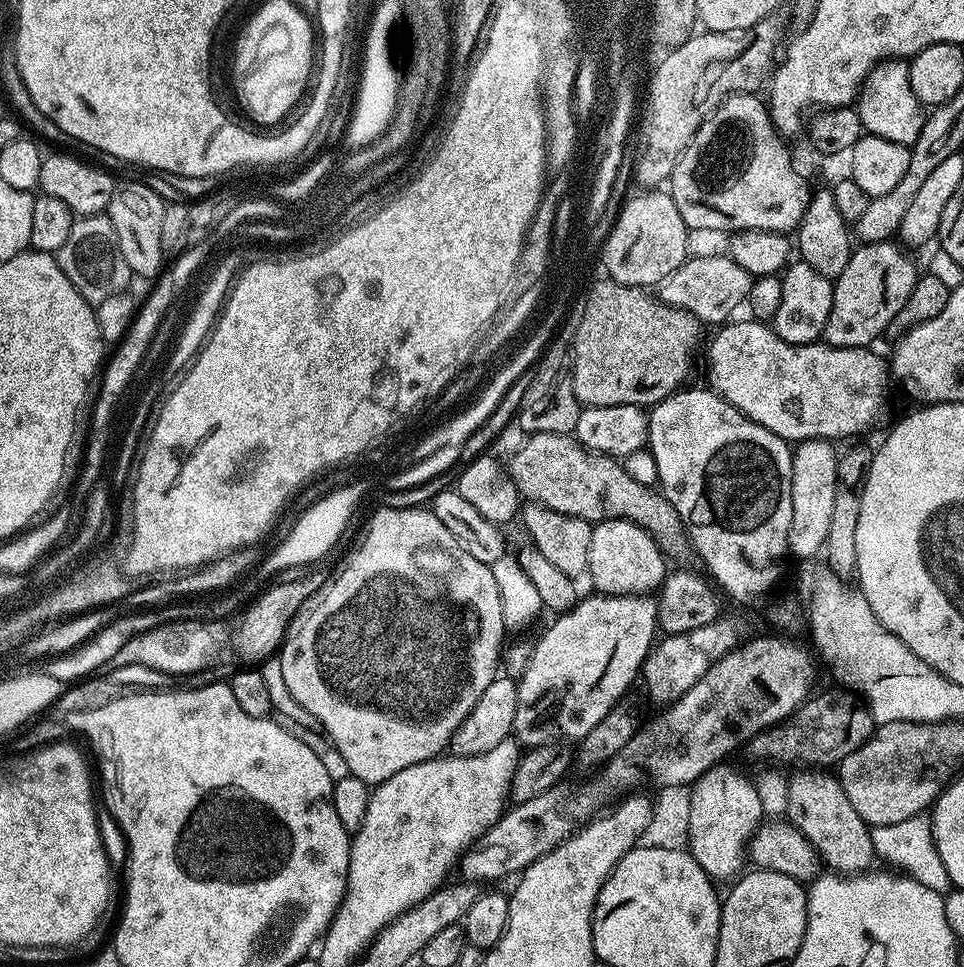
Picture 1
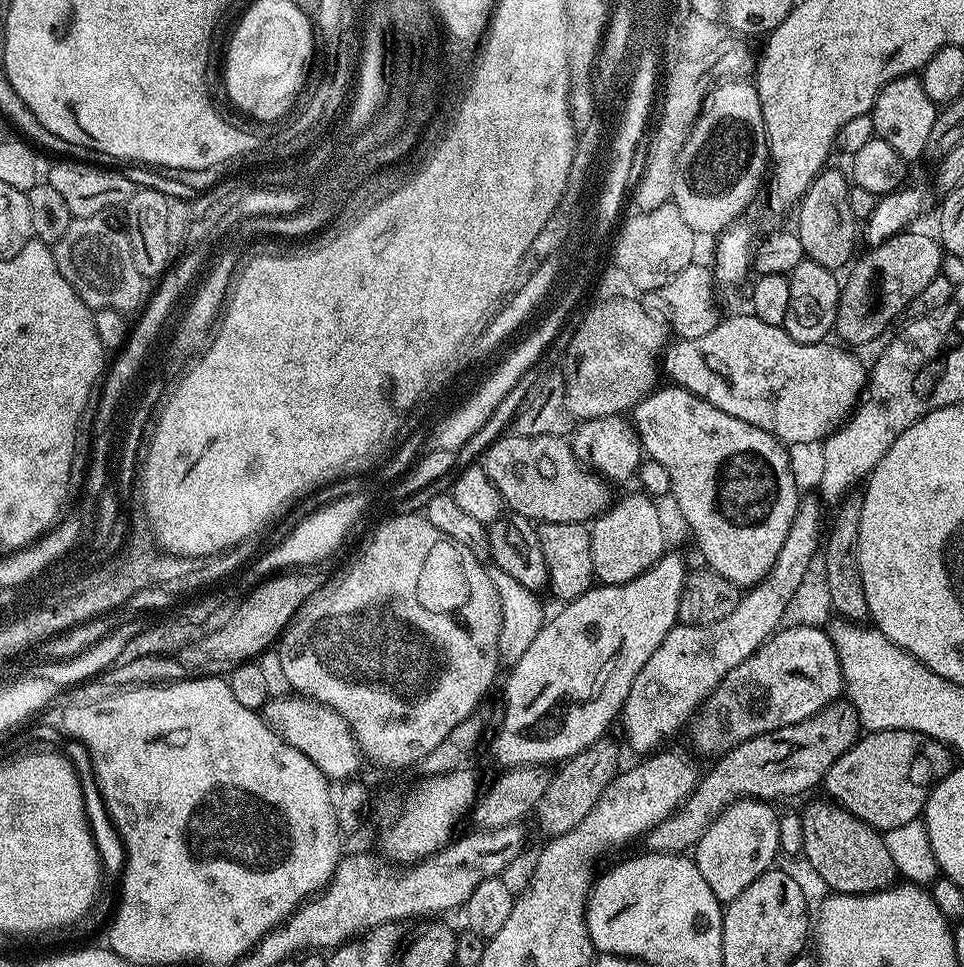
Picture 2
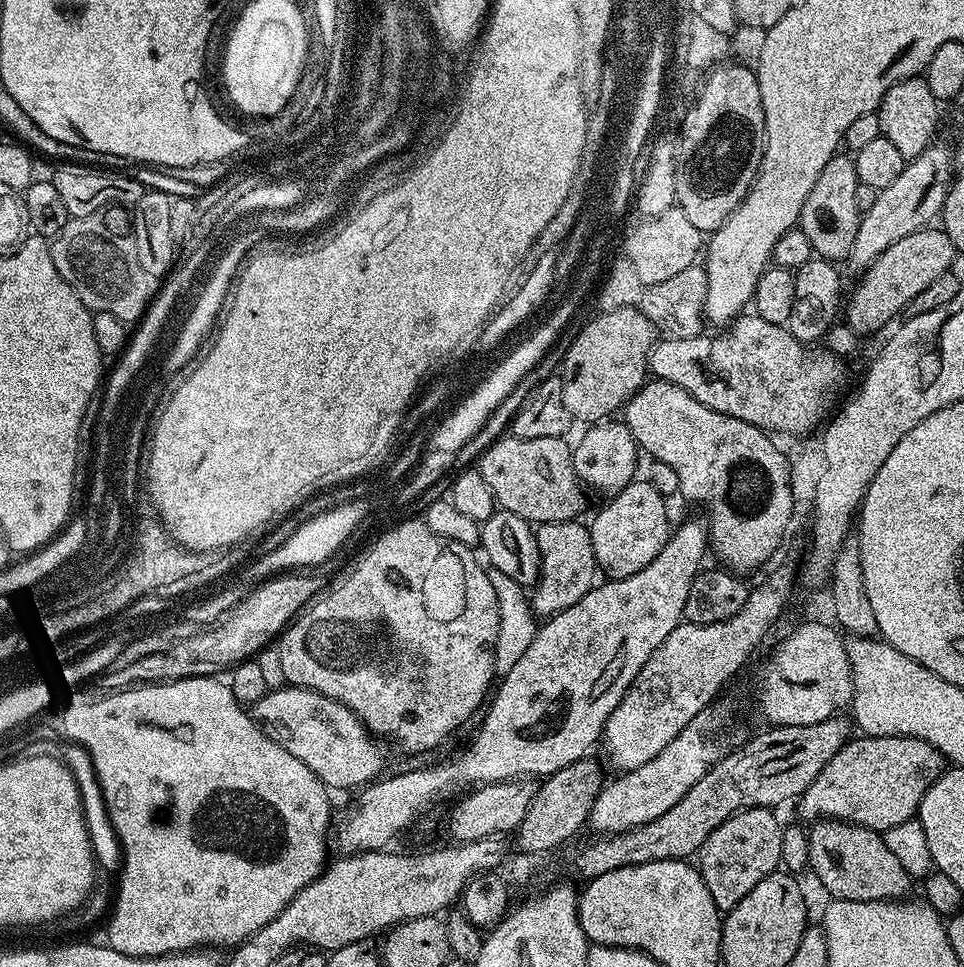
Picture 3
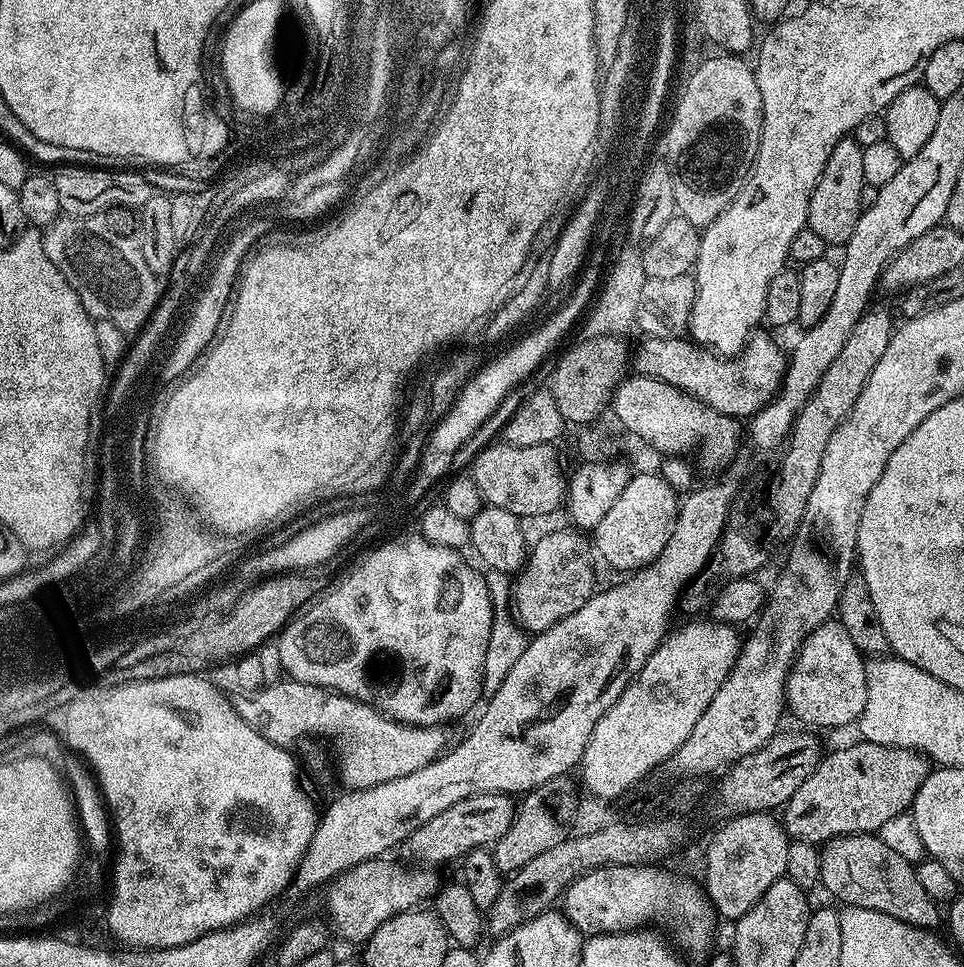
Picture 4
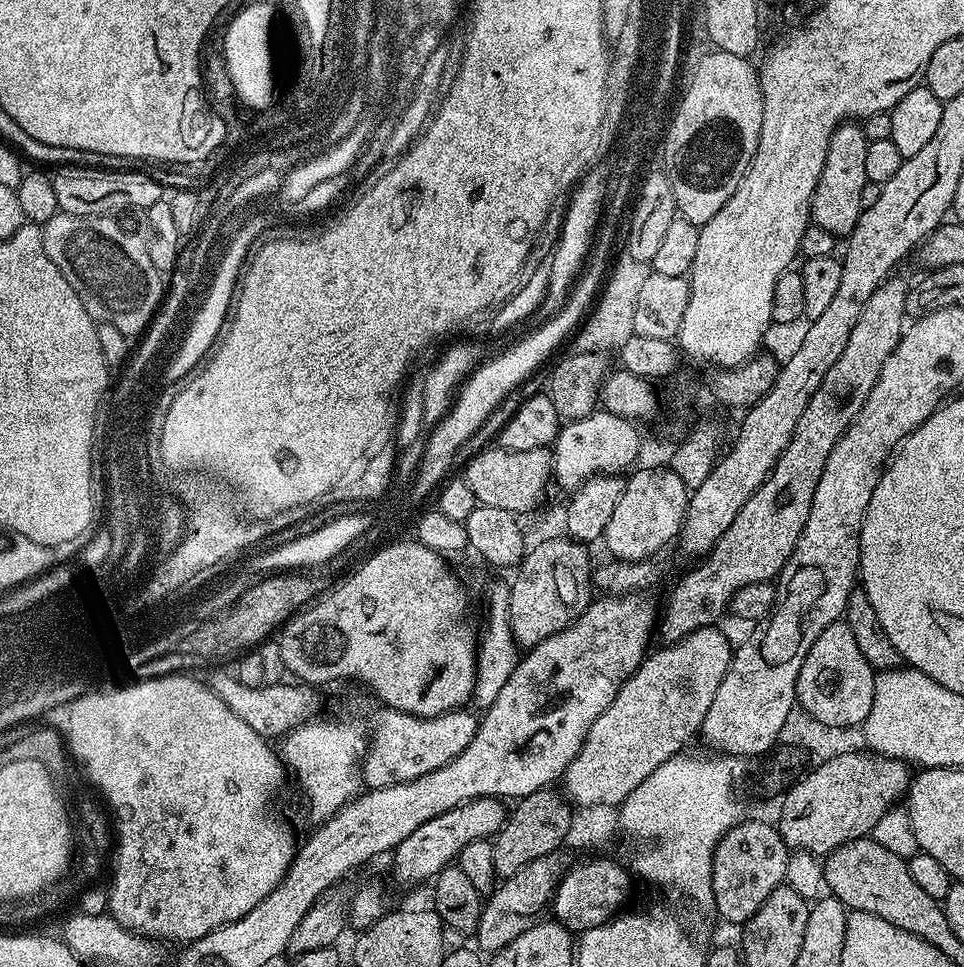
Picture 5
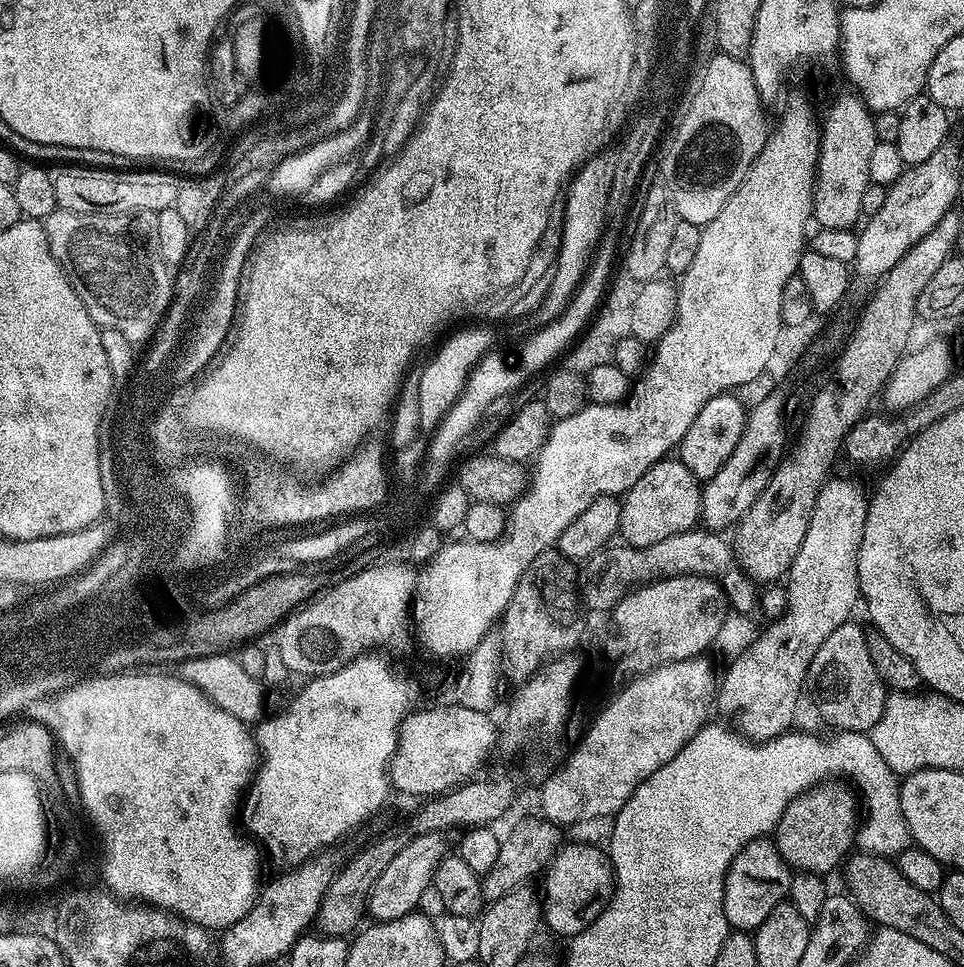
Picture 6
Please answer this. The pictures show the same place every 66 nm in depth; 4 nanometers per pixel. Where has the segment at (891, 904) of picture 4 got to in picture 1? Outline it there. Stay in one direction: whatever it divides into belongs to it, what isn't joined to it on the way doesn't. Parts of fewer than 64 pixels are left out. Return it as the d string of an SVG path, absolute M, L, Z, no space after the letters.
M800 774L804 776L792 776L789 779L790 802L788 803L787 819L791 827L801 832L810 843L812 849L825 865L828 864L836 874L864 874L873 867L872 860L877 859L876 850L872 845L872 828L860 817L858 810L850 806L850 798L846 798L846 790L842 790L839 779L835 775L828 774Z

